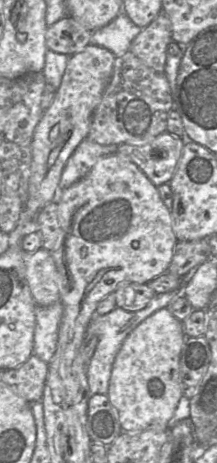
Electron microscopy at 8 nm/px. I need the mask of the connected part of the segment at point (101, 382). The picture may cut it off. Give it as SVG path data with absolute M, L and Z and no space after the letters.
M192 268L191 270L189 270L189 272L187 274L185 274L182 278L182 285L180 286L179 289L174 290L174 291L170 291L167 293L163 293L163 294L155 294L155 296L151 299L151 301L149 302L149 304L138 311L126 311L120 307L115 307L111 312L105 314L105 315L95 315L94 318L91 320L86 333L93 333L98 337L98 344L96 346L95 352L92 355L92 358L90 360L90 363L87 367L87 379L88 379L88 384L89 384L89 388L90 388L90 392L91 394L107 394L108 390L109 390L109 382L110 382L110 378L111 378L111 372L112 372L112 367L113 367L113 363L115 361L116 355L118 354L123 341L125 340L125 338L129 335L129 333L131 331L133 331L143 320L145 320L147 317L149 317L150 315L152 315L154 312L162 309L162 308L168 308L169 304L179 295L182 294L182 286L186 283L188 283L191 278L194 275L195 272L195 268Z

